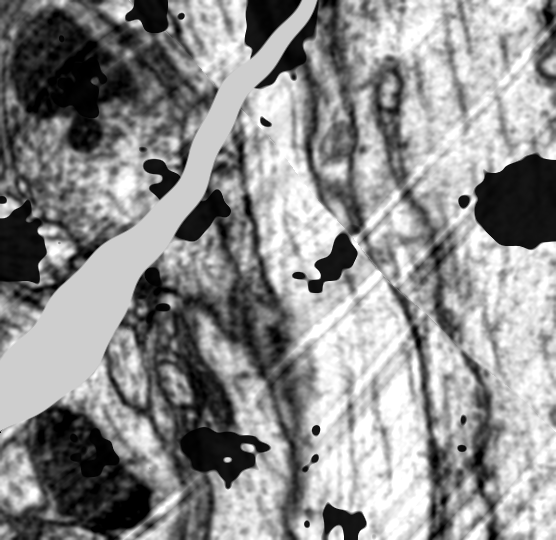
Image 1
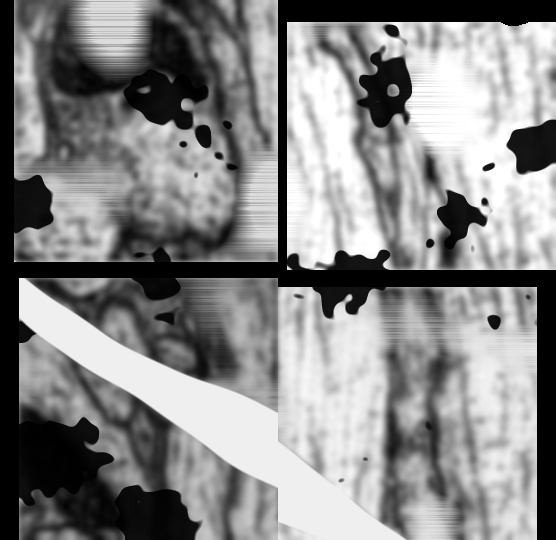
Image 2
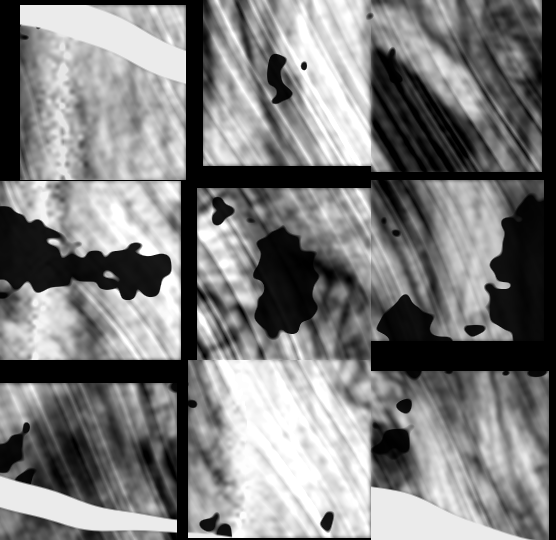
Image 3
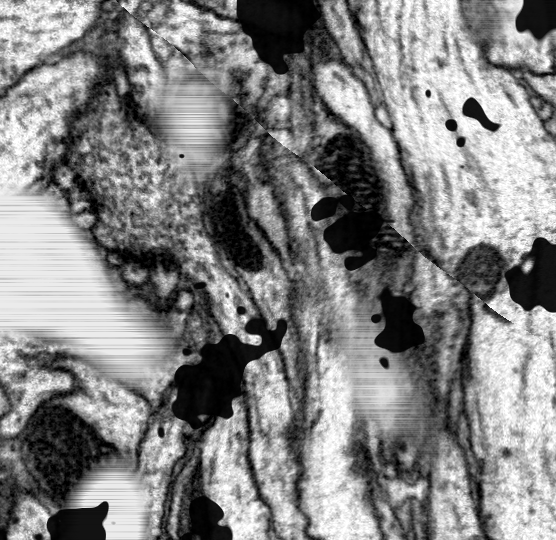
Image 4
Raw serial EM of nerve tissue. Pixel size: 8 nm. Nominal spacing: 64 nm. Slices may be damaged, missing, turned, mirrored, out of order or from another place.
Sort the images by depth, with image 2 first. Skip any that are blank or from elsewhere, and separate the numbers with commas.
2, 1, 3, 4

